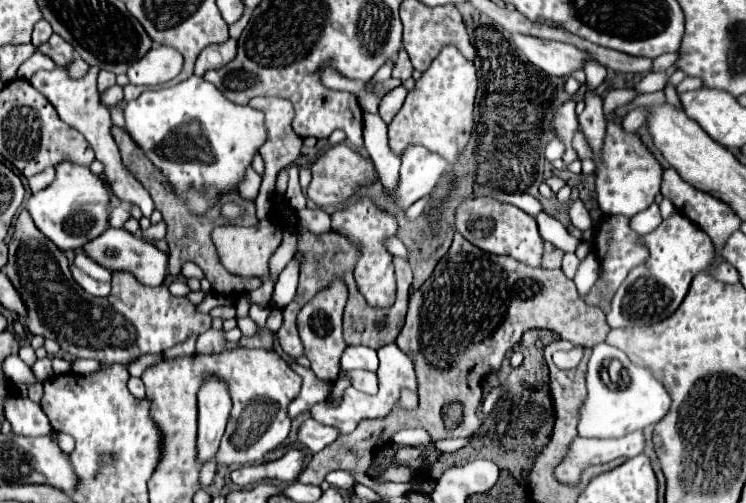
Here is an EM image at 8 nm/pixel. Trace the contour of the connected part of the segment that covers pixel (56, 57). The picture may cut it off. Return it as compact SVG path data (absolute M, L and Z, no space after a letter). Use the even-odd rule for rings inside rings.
M51 36L45 44L39 46L39 52L49 56L57 66L67 66L73 58L73 46L65 42L61 36Z

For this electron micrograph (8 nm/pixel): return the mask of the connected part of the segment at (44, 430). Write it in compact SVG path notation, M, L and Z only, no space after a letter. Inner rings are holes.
M7 396L3 400L3 414L11 422L13 432L19 436L45 436L51 432L51 424L41 404L29 398Z

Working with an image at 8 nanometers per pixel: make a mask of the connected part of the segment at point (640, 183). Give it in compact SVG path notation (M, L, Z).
M613 114L607 122L607 136L601 156L601 166L597 166L597 198L603 214L623 214L635 216L637 212L649 208L661 186L661 166L651 156L651 152L635 134L625 134L619 124L613 122Z

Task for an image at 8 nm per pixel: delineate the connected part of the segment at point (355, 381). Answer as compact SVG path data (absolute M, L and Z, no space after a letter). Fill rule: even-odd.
M353 370L349 372L349 380L353 384L353 388L357 390L375 390L377 388L377 374L375 372L365 372L365 370Z

